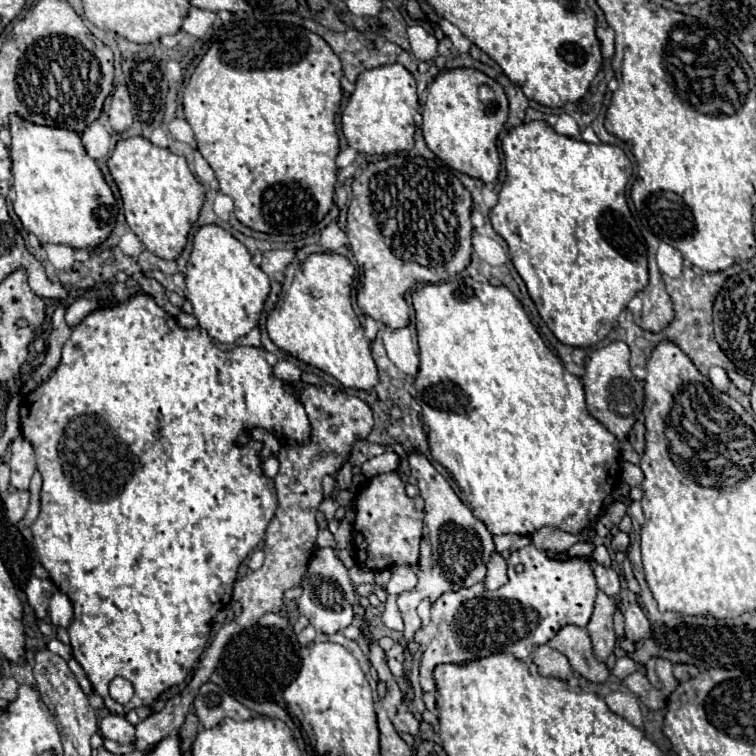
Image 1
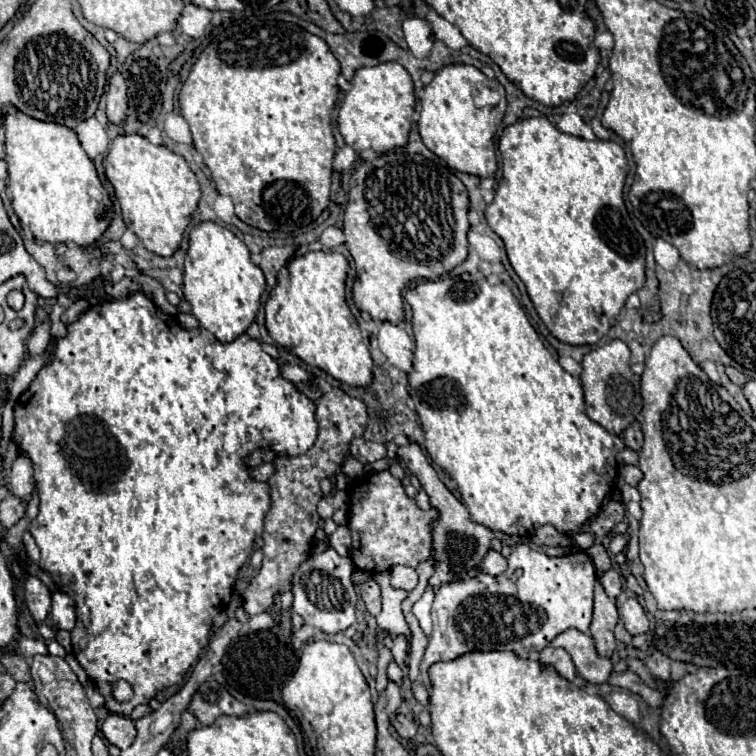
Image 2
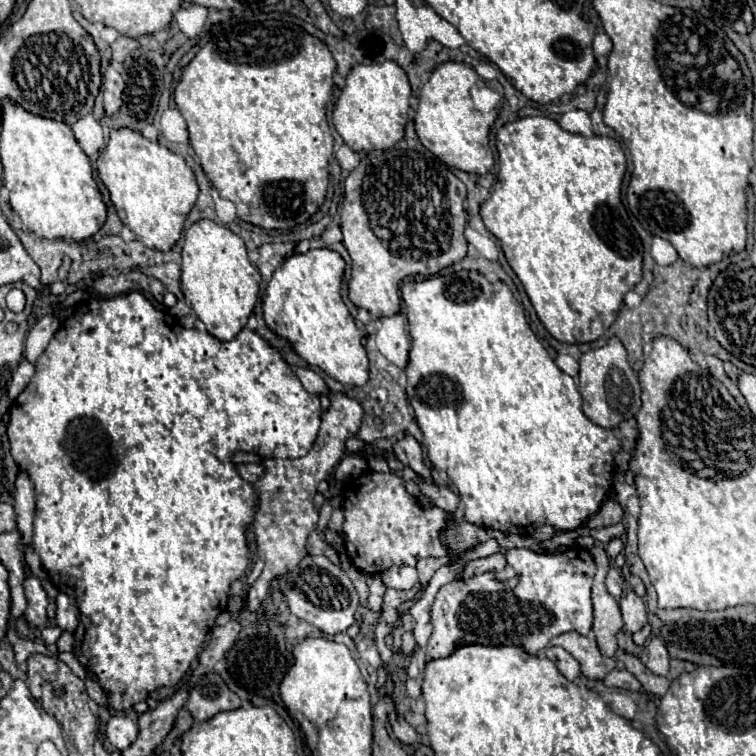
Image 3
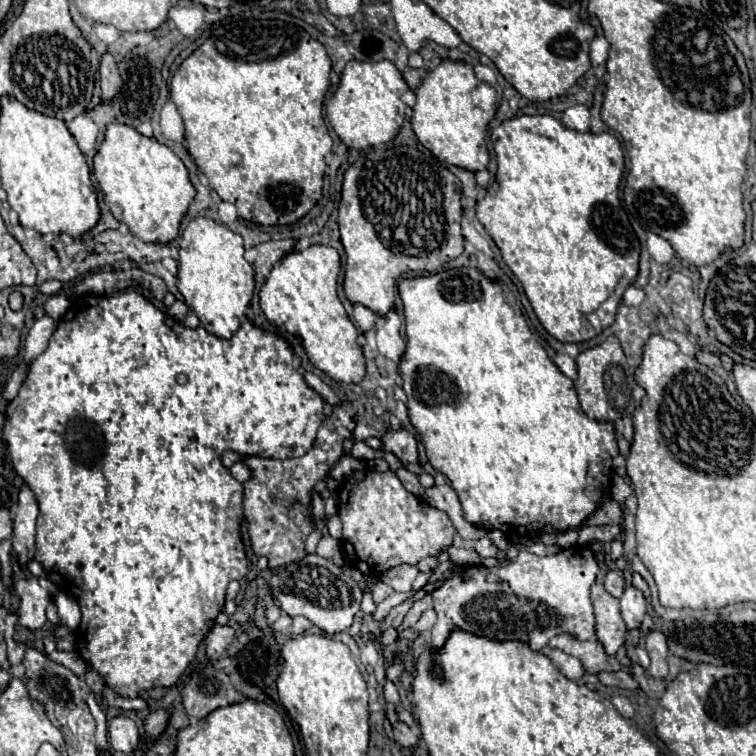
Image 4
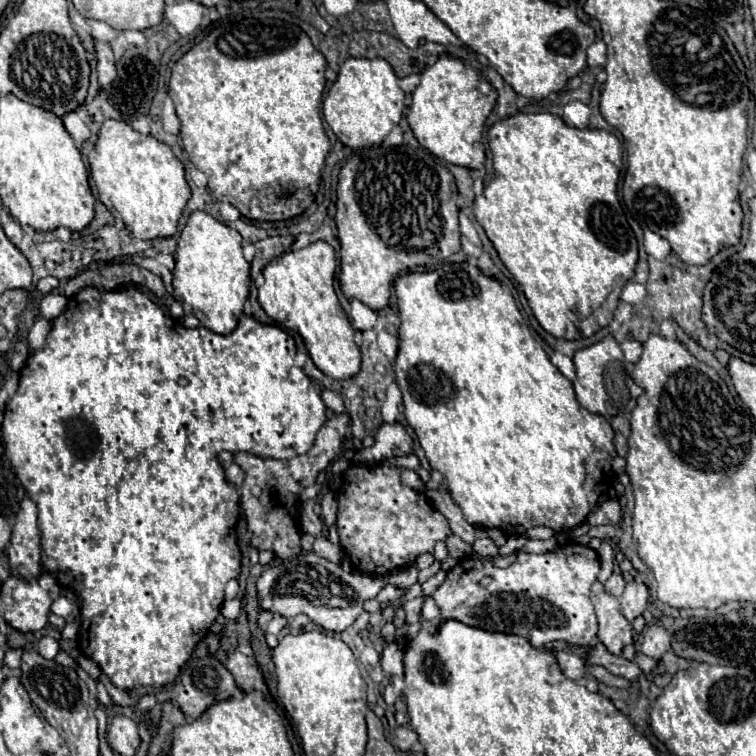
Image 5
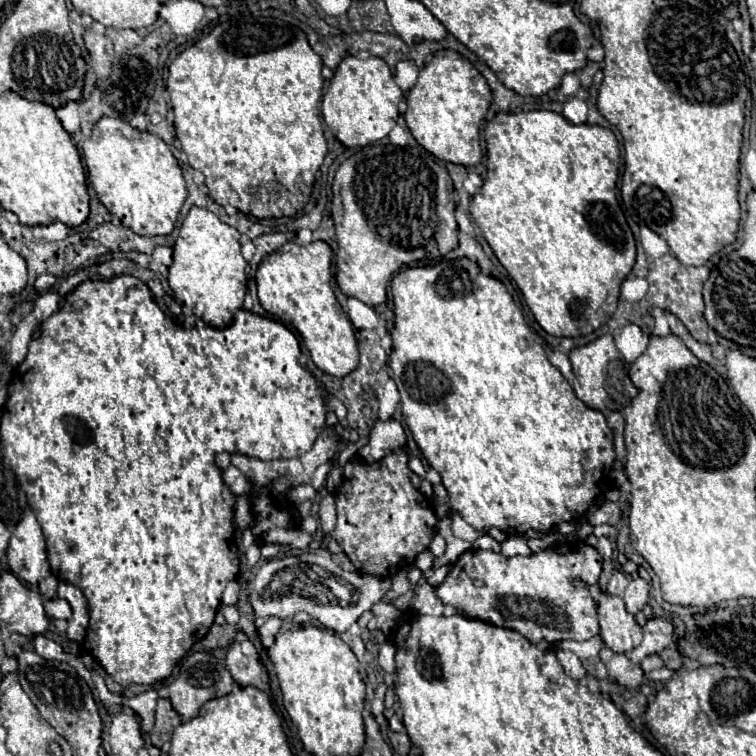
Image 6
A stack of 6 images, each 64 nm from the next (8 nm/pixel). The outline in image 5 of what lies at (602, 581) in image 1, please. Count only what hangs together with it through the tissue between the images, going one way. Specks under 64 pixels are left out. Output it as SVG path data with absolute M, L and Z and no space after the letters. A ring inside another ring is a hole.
M614 572L614 574L606 580L606 584L604 584L606 592L612 594L612 596L616 596L616 598L624 592L624 586L626 586L626 582L624 582L624 578L622 578L620 572Z

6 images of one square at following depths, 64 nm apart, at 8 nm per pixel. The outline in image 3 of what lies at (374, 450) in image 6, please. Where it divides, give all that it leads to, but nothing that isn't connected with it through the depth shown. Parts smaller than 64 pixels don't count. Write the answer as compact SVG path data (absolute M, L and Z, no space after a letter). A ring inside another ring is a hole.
M406 434L402 440L394 442L392 450L394 450L396 458L398 458L404 466L410 466L416 474L424 476L428 482L432 480L432 478L430 478L430 468L426 468L424 462L422 462L422 448L420 448L420 444L416 442L414 436Z

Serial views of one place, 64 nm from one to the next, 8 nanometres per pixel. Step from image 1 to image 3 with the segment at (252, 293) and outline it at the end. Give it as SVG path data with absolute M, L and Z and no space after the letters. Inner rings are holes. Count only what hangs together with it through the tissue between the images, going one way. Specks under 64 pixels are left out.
M198 220L184 234L182 248L182 294L206 330L218 340L232 340L246 326L254 310L260 272L248 262L246 246L228 226L214 220Z

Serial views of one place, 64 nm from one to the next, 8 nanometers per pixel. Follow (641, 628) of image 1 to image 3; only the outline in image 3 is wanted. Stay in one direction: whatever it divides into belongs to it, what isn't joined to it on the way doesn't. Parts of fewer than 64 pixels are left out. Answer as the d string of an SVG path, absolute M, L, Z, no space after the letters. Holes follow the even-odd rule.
M626 590L626 594L620 600L620 608L624 618L624 628L628 632L634 634L646 624L646 604L634 590Z

